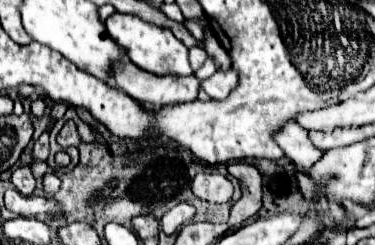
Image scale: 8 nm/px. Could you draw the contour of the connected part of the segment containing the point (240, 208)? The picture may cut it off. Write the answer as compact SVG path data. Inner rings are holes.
M230 162L226 170L236 176L242 186L242 198L230 210L230 228L238 228L262 208L262 176L258 168L248 162Z

